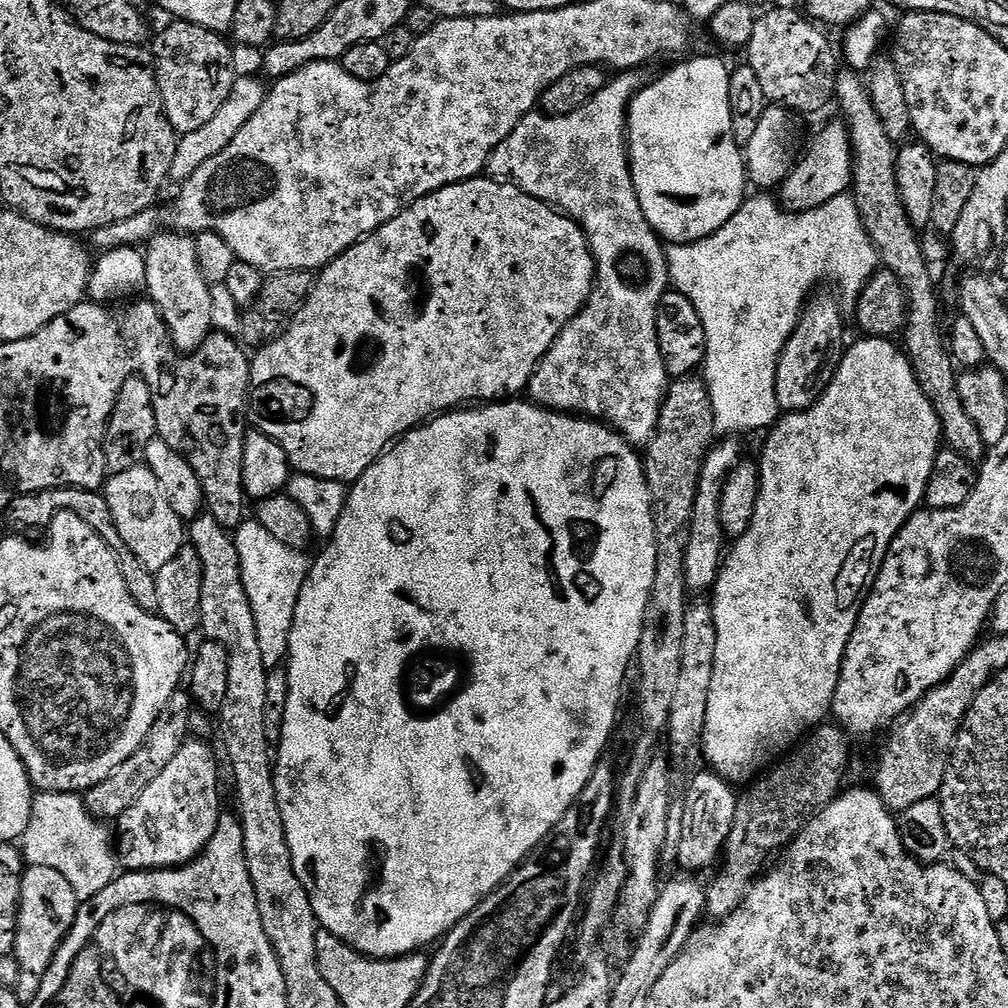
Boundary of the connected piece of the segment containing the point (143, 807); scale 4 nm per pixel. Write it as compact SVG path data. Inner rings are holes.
M189 738L167 763L166 770L119 817L120 837L114 840L119 867L129 872L147 872L191 864L214 838L221 815L216 756L210 745Z

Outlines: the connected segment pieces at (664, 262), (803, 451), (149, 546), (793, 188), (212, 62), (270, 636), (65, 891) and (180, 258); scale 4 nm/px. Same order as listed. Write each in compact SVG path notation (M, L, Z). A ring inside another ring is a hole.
M640 70L621 71L617 75L620 76L617 80L616 77L609 79L606 87L598 90L598 94L594 94L594 98L590 98L590 102L586 102L586 106L582 106L570 114L546 116L539 110L529 112L527 116L520 119L518 126L514 126L514 130L510 135L492 151L487 167L487 171L493 177L515 184L516 187L521 188L526 194L543 200L546 204L551 204L553 208L563 212L571 220L575 220L584 229L584 234L588 237L588 244L592 248L592 256L596 259L596 284L592 287L588 303L565 326L562 334L554 342L554 346L550 346L548 353L544 355L542 362L536 367L536 373L532 375L532 380L528 383L526 389L527 395L532 403L538 404L542 408L550 408L553 412L579 414L585 418L599 420L615 428L633 446L647 445L648 441L652 439L652 435L655 434L660 411L664 405L664 396L668 393L668 385L670 383L670 377L662 358L662 350L658 346L658 338L656 337L656 307L660 305L665 292L669 291L670 288L668 253L660 237L657 236L655 230L650 226L650 222L646 222L646 214L642 214L642 206L638 202L638 194L634 186L634 178L632 177L632 161L628 158L628 108L632 105L632 99L635 98L636 93L646 83L646 77L642 73L643 71Z
M861 338L856 345L849 347L844 353L844 357L840 359L838 370L834 374L834 378L830 382L830 386L822 394L820 401L814 406L810 406L805 412L793 412L785 415L783 418L776 421L774 427L767 433L768 441L764 444L764 453L758 459L758 467L760 470L760 493L758 494L758 506L754 510L754 518L750 522L750 530L746 530L746 534L742 534L742 538L735 541L731 545L730 554L725 555L720 565L720 577L716 579L716 586L710 596L710 603L714 609L714 624L718 626L718 650L714 658L714 674L712 675L712 685L710 686L710 702L706 710L706 726L704 727L704 739L702 741L702 753L709 760L711 767L725 780L736 786L744 786L749 782L757 779L761 775L762 770L776 763L781 759L793 746L800 743L801 739L808 735L813 728L825 723L829 719L832 710L832 699L836 693L838 686L838 678L840 677L840 667L842 666L842 658L846 654L846 646L850 642L850 634L856 625L856 619L860 613L860 607L864 604L865 598L870 594L870 590L874 586L876 576L880 572L880 567L884 561L885 554L888 553L888 547L894 537L900 533L900 528L912 516L912 513L917 511L924 504L924 491L930 482L930 470L934 470L934 458L937 452L942 447L942 433L940 423L938 422L938 414L934 410L932 403L926 398L926 394L920 388L920 383L916 377L916 371L912 368L912 361L899 347L898 349L892 345L891 339L879 338Z
M146 466L131 468L117 476L109 475L106 495L110 510L118 517L120 532L127 538L130 550L134 550L134 558L138 558L146 570L153 573L162 570L166 562L174 559L174 554L186 547L185 521L174 514L162 486L158 486L158 478L154 478Z
M847 123L828 124L797 160L794 170L778 189L778 200L790 212L805 212L826 206L830 198L845 195L852 188L852 139Z
M176 20L169 28L161 30L154 47L156 81L166 118L180 136L206 126L206 122L218 114L222 102L230 98L238 71L232 65L232 52L227 43L221 33L185 20Z
M255 522L241 524L235 529L234 539L242 570L242 586L246 586L246 598L250 598L250 610L254 610L262 662L269 670L281 667L288 659L294 610L298 606L298 594L302 594L302 586L308 577L309 557L304 557L303 551L278 542L270 530Z
M50 866L25 867L20 895L20 925L16 931L14 953L20 971L14 991L21 1005L31 1005L38 994L43 975L56 957L58 946L66 938L70 926L73 926L80 903L74 886L70 886L70 882L66 882L58 870L50 870Z
M161 231L147 245L145 264L147 299L160 311L160 317L172 335L173 346L180 354L195 352L213 331L210 314L212 289L200 272L195 239L183 232Z

